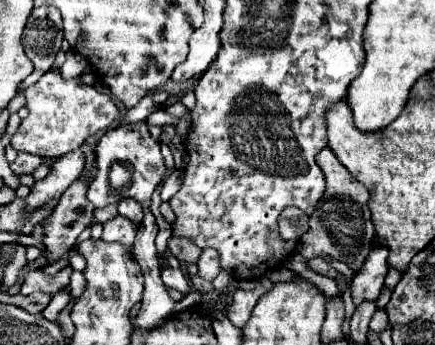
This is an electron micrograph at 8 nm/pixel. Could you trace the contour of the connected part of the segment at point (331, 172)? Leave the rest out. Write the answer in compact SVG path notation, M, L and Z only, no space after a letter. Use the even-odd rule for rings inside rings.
M324 148L316 156L316 164L324 172L326 178L326 192L318 200L314 214L310 216L310 230L298 240L298 252L310 258L332 258L344 262L354 274L360 272L362 264L366 262L368 254L374 248L374 226L370 220L368 210L368 190L358 180L350 176L350 172L338 162L330 148Z

